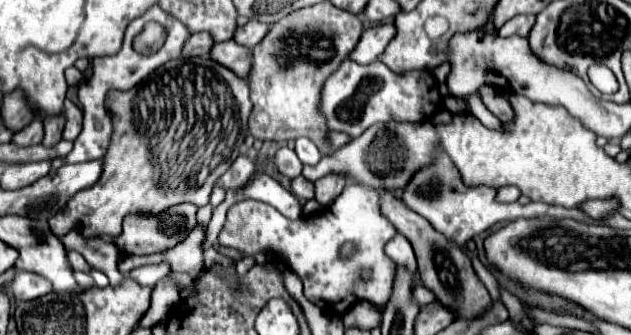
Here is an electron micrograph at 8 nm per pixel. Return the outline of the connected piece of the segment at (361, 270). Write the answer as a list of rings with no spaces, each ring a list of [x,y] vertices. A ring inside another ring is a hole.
[[[348,184],[334,204],[318,214],[290,220],[276,208],[256,200],[244,200],[230,208],[226,224],[218,236],[218,244],[234,248],[242,256],[254,257],[260,252],[282,260],[304,282],[304,296],[328,314],[344,314],[356,300],[372,300],[384,304],[392,290],[394,262],[384,254],[386,242],[396,236],[396,228],[380,214],[378,194],[362,184]],[[346,240],[358,244],[350,260],[340,258],[340,246]]]

